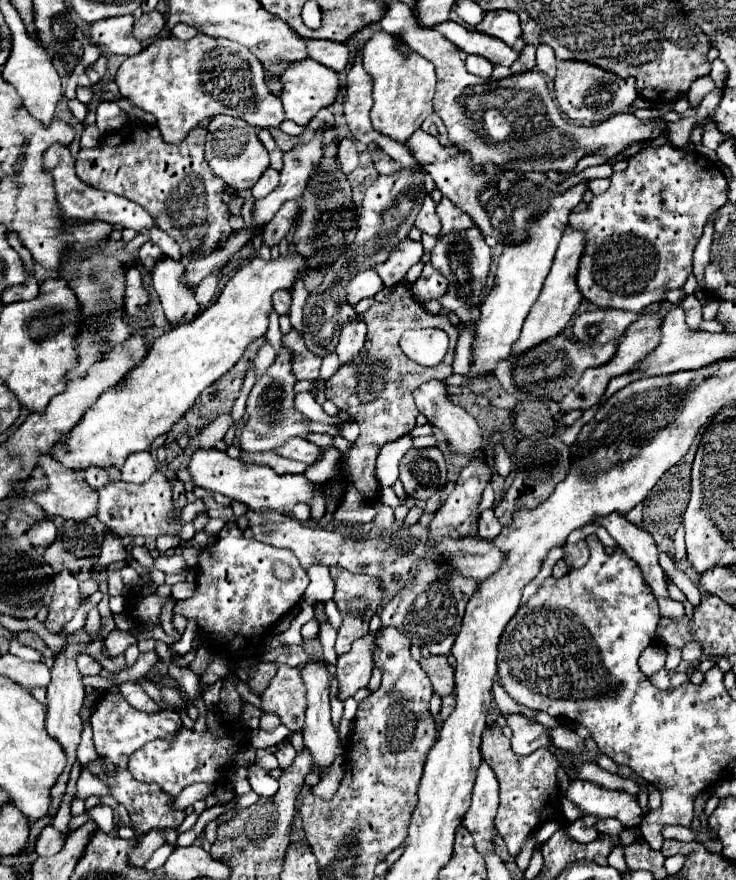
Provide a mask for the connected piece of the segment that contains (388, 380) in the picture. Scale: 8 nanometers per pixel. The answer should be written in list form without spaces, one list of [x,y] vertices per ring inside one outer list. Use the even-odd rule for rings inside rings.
[[[398,284],[396,290],[390,294],[386,302],[374,302],[364,312],[364,322],[368,326],[366,344],[358,356],[346,368],[338,368],[334,376],[326,382],[326,398],[332,400],[340,410],[348,412],[356,418],[360,424],[360,436],[352,444],[352,448],[342,456],[340,468],[348,472],[350,482],[364,494],[368,502],[374,502],[378,498],[380,486],[376,480],[376,456],[378,450],[392,440],[398,440],[400,436],[410,434],[410,430],[416,426],[418,410],[414,406],[412,390],[428,380],[444,380],[452,374],[452,358],[454,358],[454,346],[458,338],[458,328],[450,322],[446,314],[430,314],[426,308],[412,296],[410,286]],[[410,328],[440,328],[450,336],[450,346],[444,356],[444,360],[438,366],[424,368],[410,360],[402,348],[400,348],[400,336],[402,332]]]

